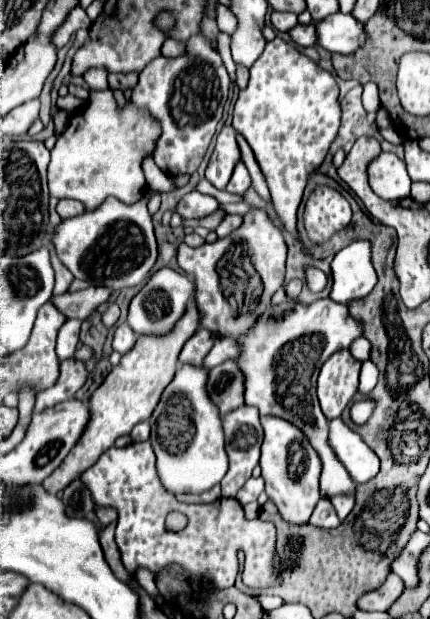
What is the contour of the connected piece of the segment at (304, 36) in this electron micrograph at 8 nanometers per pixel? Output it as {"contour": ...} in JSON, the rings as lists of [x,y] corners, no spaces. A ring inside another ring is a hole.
{"contour":[[[314,24],[308,26],[294,26],[290,32],[290,38],[298,44],[298,46],[314,46],[316,44],[316,32],[314,32]]]}

